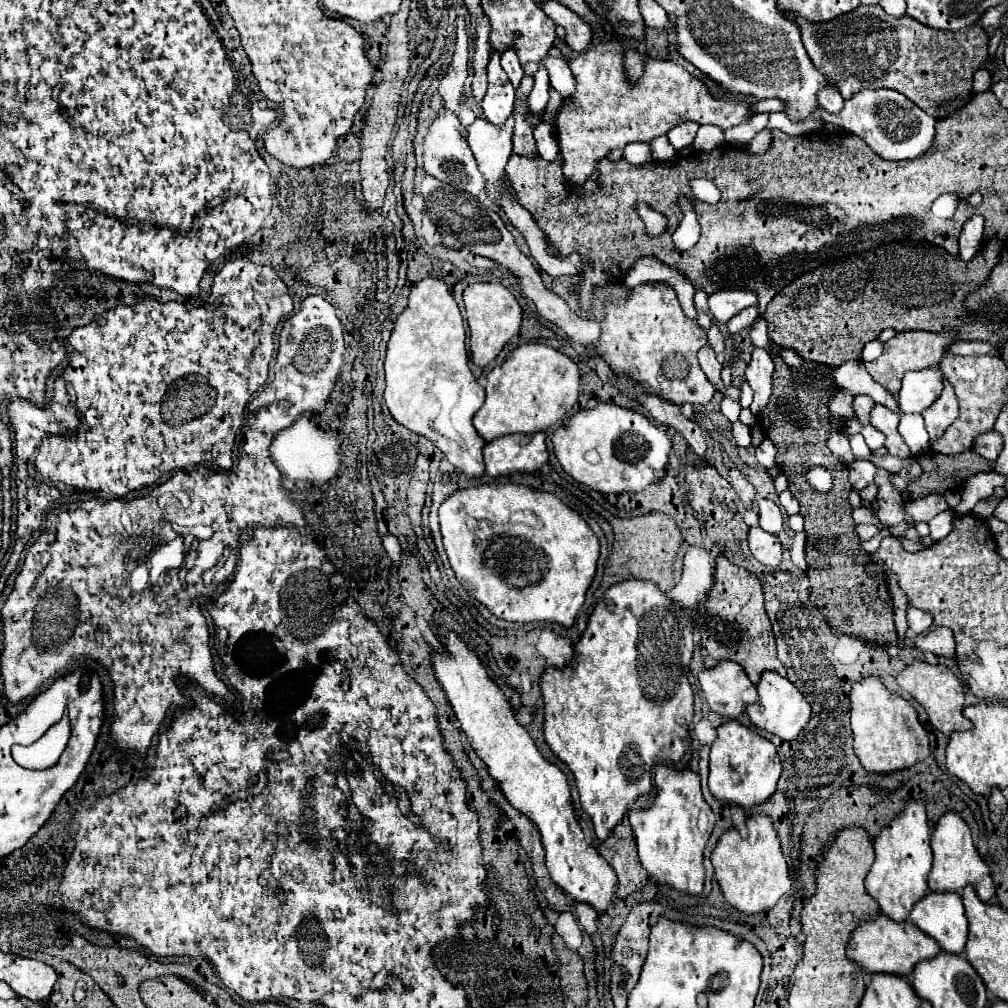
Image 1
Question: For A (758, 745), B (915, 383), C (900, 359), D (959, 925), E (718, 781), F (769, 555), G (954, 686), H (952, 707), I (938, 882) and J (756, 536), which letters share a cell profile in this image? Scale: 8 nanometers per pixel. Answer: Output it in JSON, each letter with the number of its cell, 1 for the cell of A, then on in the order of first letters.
{"A":1,"B":2,"C":3,"D":4,"E":1,"F":5,"G":6,"H":6,"I":7,"J":5}

